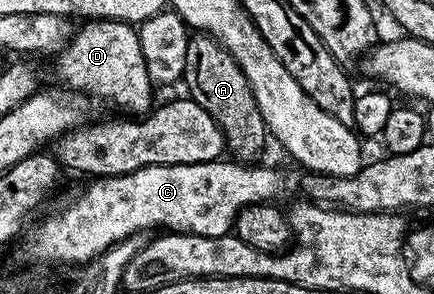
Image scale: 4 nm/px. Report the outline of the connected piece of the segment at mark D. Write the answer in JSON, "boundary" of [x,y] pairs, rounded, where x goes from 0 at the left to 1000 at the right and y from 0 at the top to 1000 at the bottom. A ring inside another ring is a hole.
{"boundary":[[[217,65],[191,82],[196,92],[177,88],[157,150],[127,190],[129,255],[141,269],[145,293],[159,310],[191,316],[214,340],[242,337],[267,364],[279,364],[279,381],[302,384],[323,398],[353,374],[350,306],[355,286],[336,207],[327,194],[327,153],[316,95],[300,78],[274,78],[270,65]]]}

